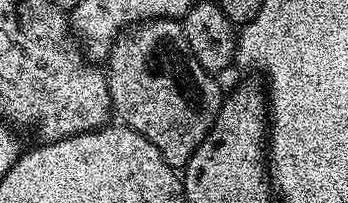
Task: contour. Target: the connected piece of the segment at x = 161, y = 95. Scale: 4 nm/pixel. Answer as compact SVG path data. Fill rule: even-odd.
M154 18L125 30L108 52L106 77L115 117L146 136L162 152L162 160L174 168L184 167L214 128L222 101L220 86L209 70L194 60L177 19Z

